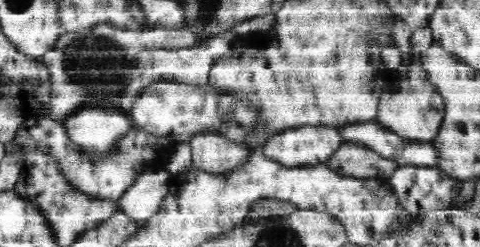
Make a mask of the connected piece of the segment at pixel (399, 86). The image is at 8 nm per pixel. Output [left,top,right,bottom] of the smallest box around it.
[375,62,445,142]

